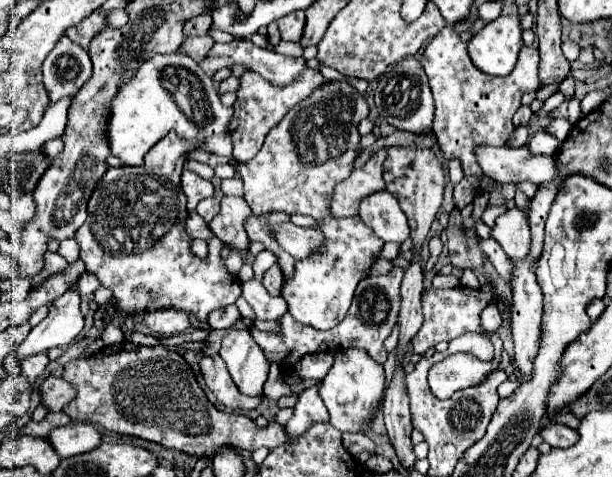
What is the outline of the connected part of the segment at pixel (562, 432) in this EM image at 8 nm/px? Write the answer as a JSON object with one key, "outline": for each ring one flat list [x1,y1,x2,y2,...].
{"outline":[[552,423,552,425,544,425,544,429,540,431,540,437,550,445,550,447,570,447,578,435,574,429,560,425,560,423]]}

